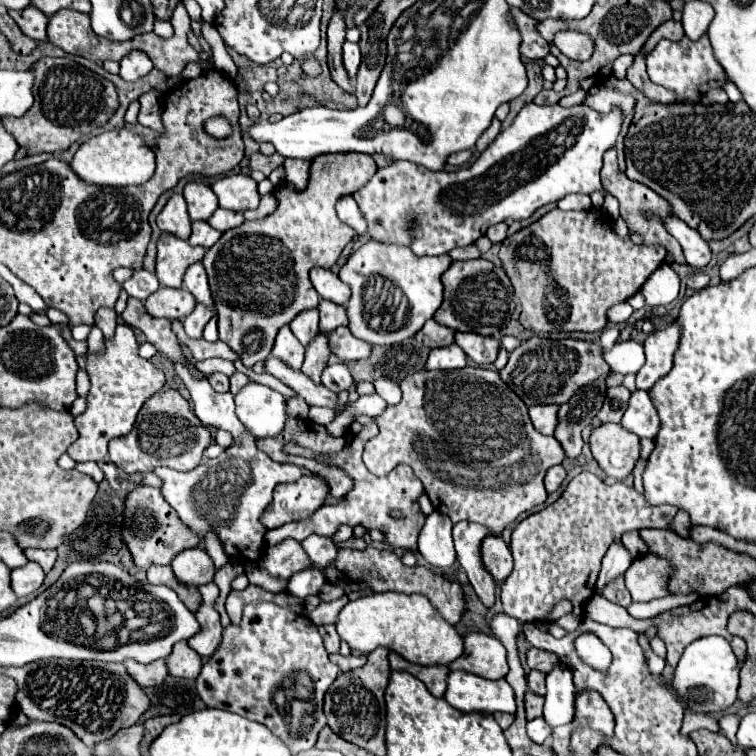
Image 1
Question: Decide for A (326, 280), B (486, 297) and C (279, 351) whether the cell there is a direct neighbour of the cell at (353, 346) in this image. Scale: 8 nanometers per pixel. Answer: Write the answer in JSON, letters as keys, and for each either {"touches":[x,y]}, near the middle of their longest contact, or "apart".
{"A":"apart","B":"apart","C":"apart"}

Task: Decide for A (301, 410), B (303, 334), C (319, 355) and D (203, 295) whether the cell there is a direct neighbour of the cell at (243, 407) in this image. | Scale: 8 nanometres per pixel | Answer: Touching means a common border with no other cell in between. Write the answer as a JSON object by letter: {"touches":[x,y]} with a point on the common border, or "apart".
{"A":{"touches":[286,408]},"B":"apart","C":"apart","D":"apart"}

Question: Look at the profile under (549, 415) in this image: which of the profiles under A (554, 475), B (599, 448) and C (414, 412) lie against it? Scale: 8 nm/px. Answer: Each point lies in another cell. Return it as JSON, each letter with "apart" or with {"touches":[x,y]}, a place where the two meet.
{"A":"apart","B":"apart","C":{"touches":[535,427]}}

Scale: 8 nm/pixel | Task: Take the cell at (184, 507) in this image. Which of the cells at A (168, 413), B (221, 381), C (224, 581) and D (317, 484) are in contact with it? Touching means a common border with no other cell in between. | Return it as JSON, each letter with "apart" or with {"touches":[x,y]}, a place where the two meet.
{"A":{"touches":[178,470]},"B":{"touches":[215,389]},"C":{"touches":[237,563]},"D":{"touches":[271,498]}}

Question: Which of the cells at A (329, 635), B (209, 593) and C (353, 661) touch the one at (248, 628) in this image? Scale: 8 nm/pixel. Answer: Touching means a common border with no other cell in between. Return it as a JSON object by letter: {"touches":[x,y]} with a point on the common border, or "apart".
{"A":{"touches":[323,642]},"B":{"touches":[219,644]},"C":{"touches":[336,664]}}

